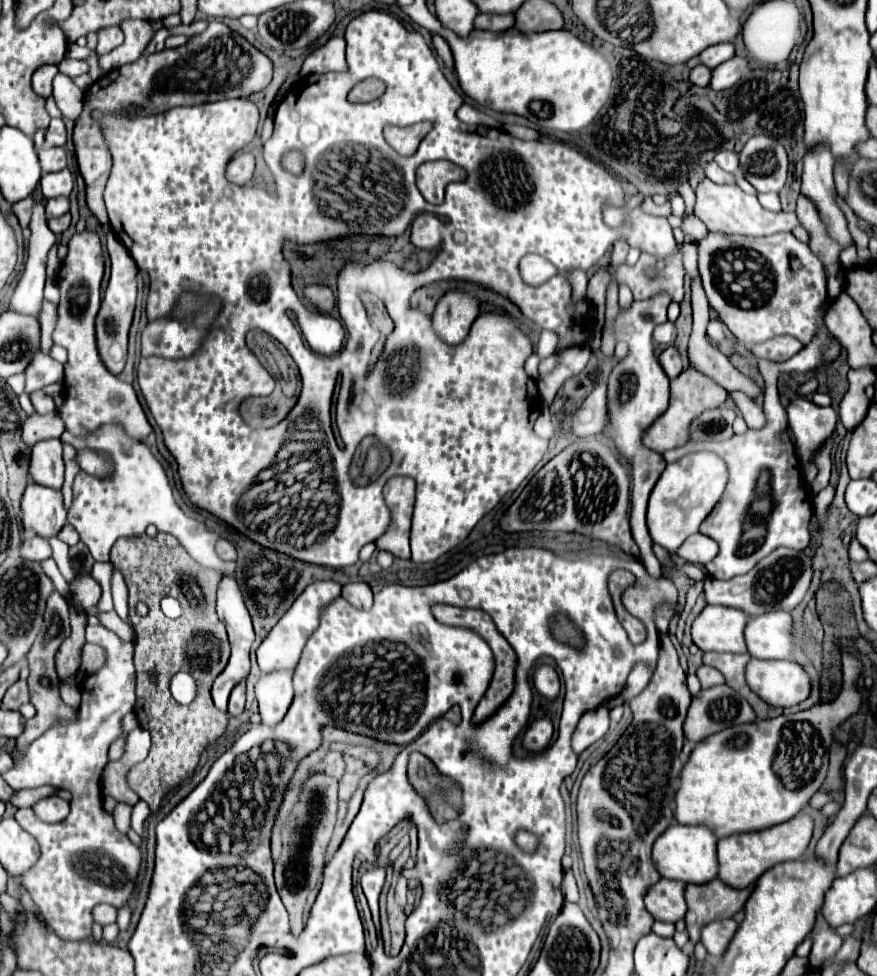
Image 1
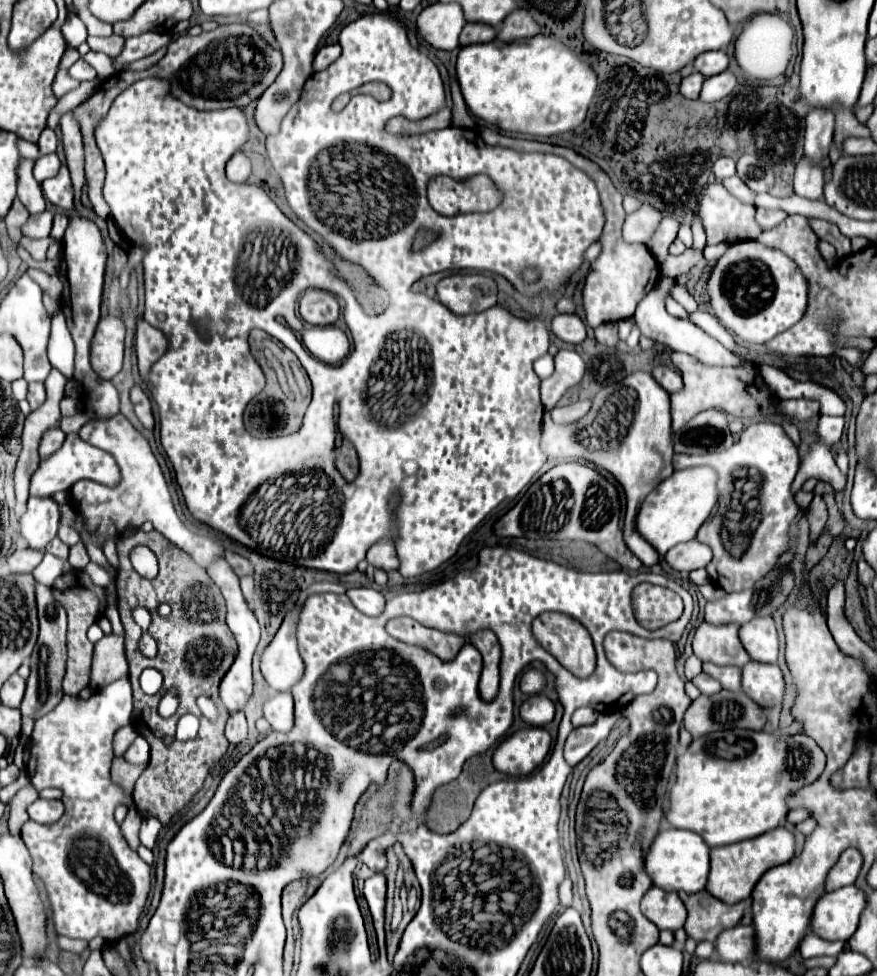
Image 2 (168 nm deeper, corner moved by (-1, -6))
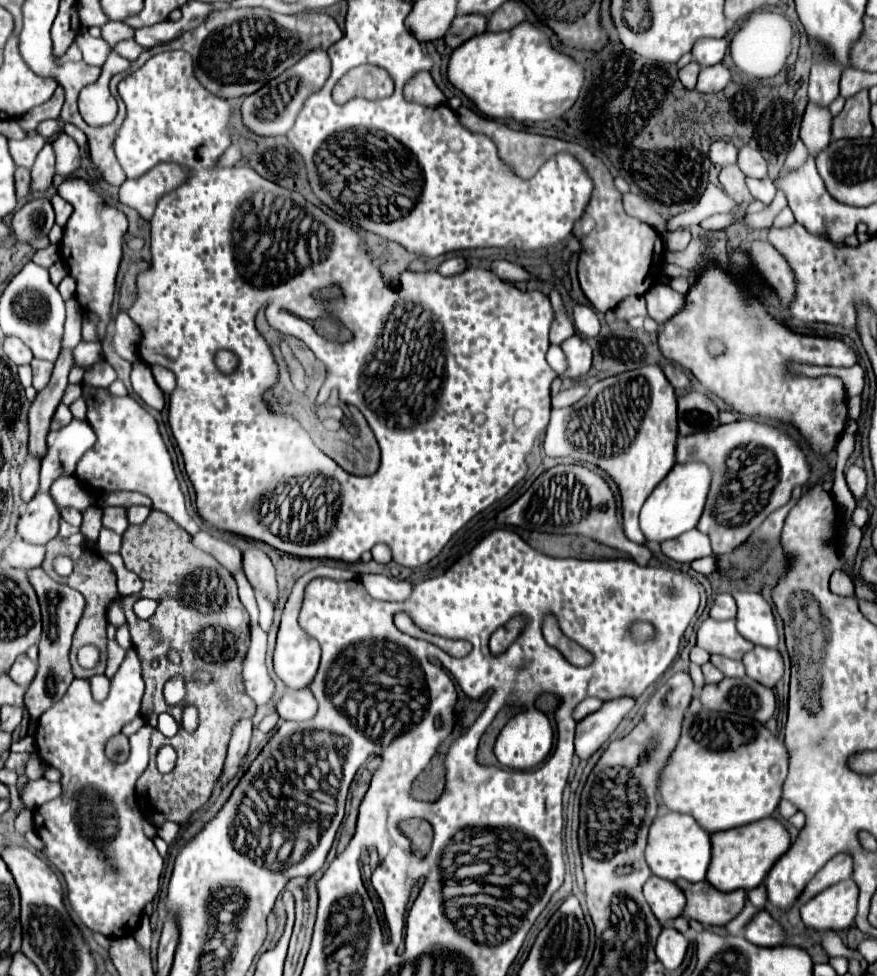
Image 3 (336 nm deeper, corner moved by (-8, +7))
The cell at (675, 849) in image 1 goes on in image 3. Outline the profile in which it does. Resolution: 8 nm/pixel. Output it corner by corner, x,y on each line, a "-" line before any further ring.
668,812
664,816
656,816
648,834
646,862
652,874
664,880
672,880
672,882
678,878
690,882
704,880
710,864
710,834
704,828
700,828
700,824
688,814

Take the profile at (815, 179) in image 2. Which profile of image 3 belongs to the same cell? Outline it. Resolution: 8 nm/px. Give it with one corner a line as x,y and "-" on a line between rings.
808,102
802,124
800,124
800,138
808,146
808,152
816,156
822,148
830,144
832,132
832,114
828,108
814,108
814,104

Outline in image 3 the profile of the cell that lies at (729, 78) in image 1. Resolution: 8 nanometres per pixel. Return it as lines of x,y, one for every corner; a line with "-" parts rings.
714,64
714,66
706,66
700,70
696,90
698,92
720,92
728,84
730,84
728,68
724,64

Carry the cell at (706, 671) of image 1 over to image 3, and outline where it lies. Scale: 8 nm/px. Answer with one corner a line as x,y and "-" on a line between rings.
710,662
702,666
702,672
704,672
706,684
718,684
718,682
724,678
724,674
722,674
718,668
714,668

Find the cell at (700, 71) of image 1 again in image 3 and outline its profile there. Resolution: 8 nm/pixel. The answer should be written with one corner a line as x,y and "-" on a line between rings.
690,62
690,64
686,64
686,66
680,70
680,82
684,84
684,88
692,90
692,88
696,86
698,72
700,72
700,66
698,66
696,62

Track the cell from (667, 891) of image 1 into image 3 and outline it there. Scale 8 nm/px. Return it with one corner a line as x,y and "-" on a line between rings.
650,876
650,880
644,884
644,898
660,924
668,924
670,920
678,918
686,906
684,892
674,882
658,876

